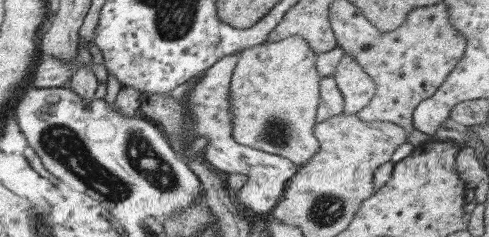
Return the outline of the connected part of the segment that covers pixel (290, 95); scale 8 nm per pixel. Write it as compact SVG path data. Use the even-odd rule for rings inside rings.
M299 35L289 36L279 42L261 43L239 53L231 79L229 104L232 110L232 135L242 145L288 158L299 167L307 164L319 150L314 135L316 110L320 102L322 76L316 69L317 54Z

